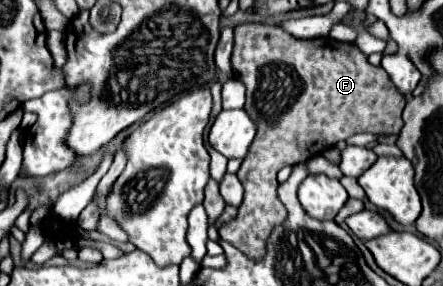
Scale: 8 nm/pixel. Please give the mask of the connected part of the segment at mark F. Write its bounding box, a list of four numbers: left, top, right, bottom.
[219,24,405,258]

